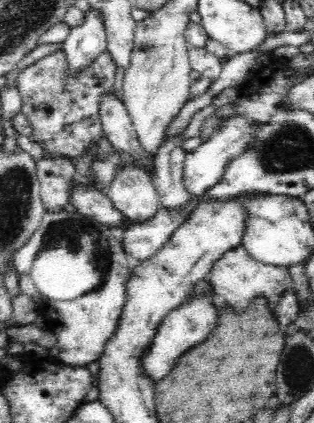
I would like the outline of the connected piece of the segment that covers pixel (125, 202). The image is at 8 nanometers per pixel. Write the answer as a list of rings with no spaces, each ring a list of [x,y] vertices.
[[[139,166],[119,168],[106,193],[128,222],[145,222],[161,208],[152,175]]]

